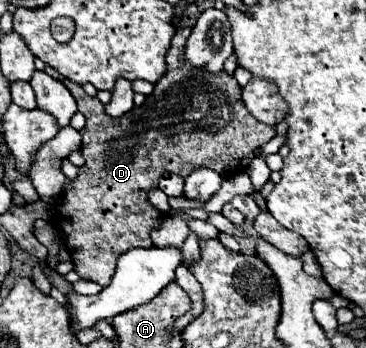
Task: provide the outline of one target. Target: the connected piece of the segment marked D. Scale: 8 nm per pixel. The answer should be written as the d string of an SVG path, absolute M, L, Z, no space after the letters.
M191 26L177 30L167 52L167 74L155 84L155 90L151 96L147 96L145 104L141 108L133 108L131 114L125 114L123 118L107 118L99 98L87 96L79 84L61 78L61 82L73 94L79 112L87 118L87 126L81 130L81 154L85 158L85 166L79 168L79 178L71 182L71 190L63 194L63 200L59 200L55 228L63 230L65 246L75 264L75 272L83 280L93 280L101 286L107 286L115 274L115 264L121 254L137 246L149 246L149 232L159 226L161 212L147 202L147 192L157 186L157 180L163 174L174 173L186 177L199 166L211 168L221 176L243 172L255 158L255 150L275 136L275 126L259 122L245 108L241 100L241 86L233 74L227 74L225 70L211 74L187 62L185 44L191 30Z

